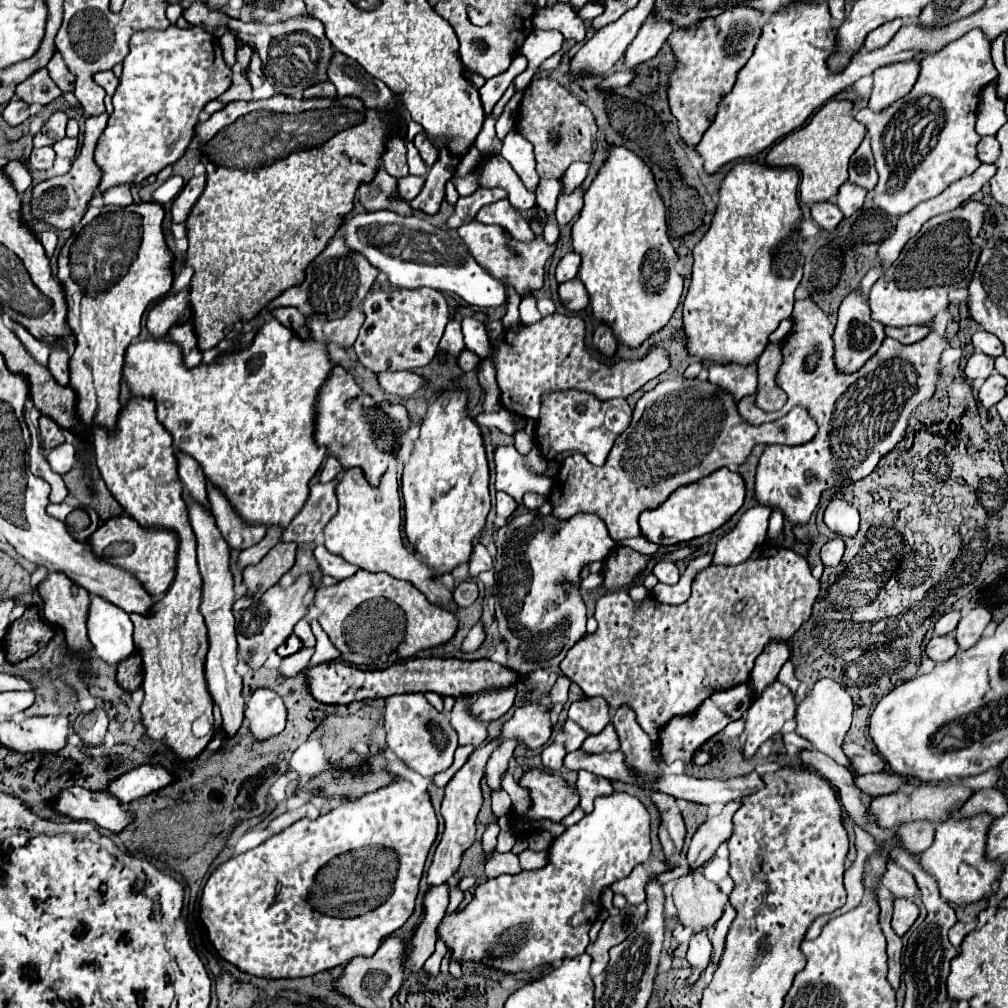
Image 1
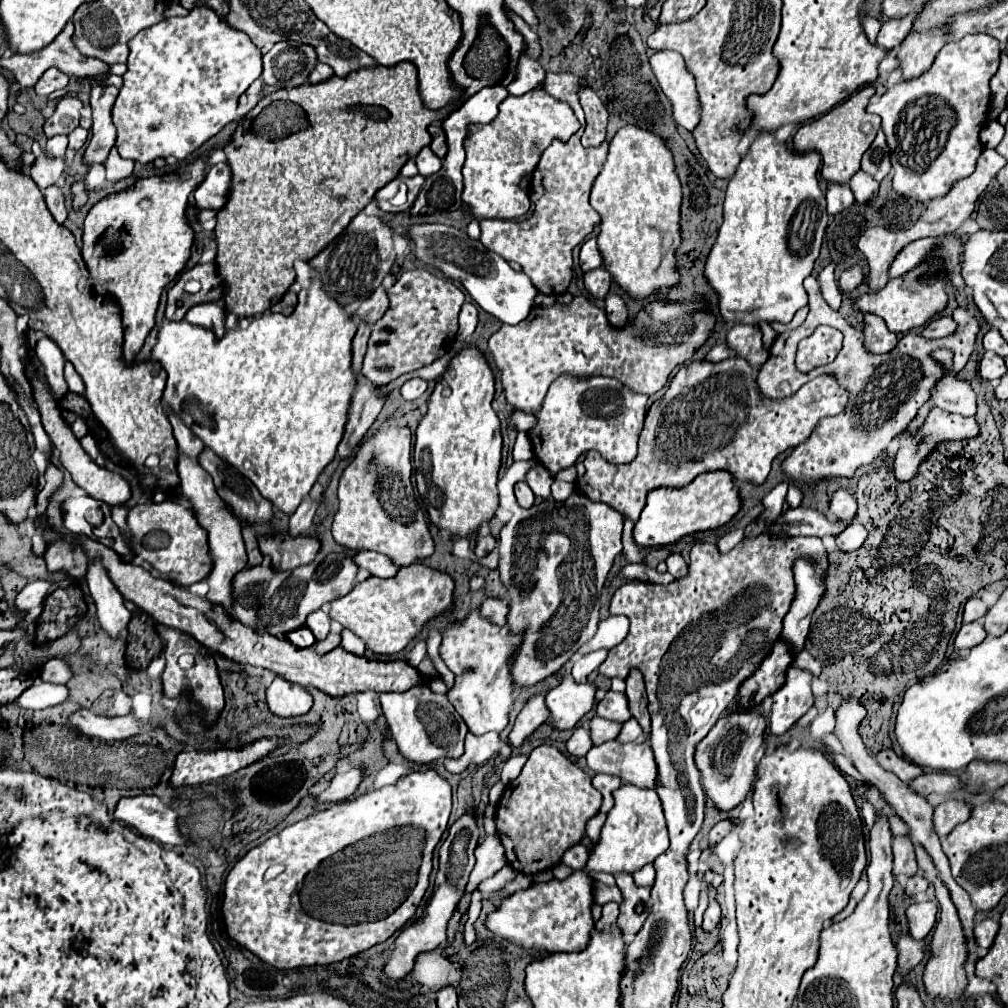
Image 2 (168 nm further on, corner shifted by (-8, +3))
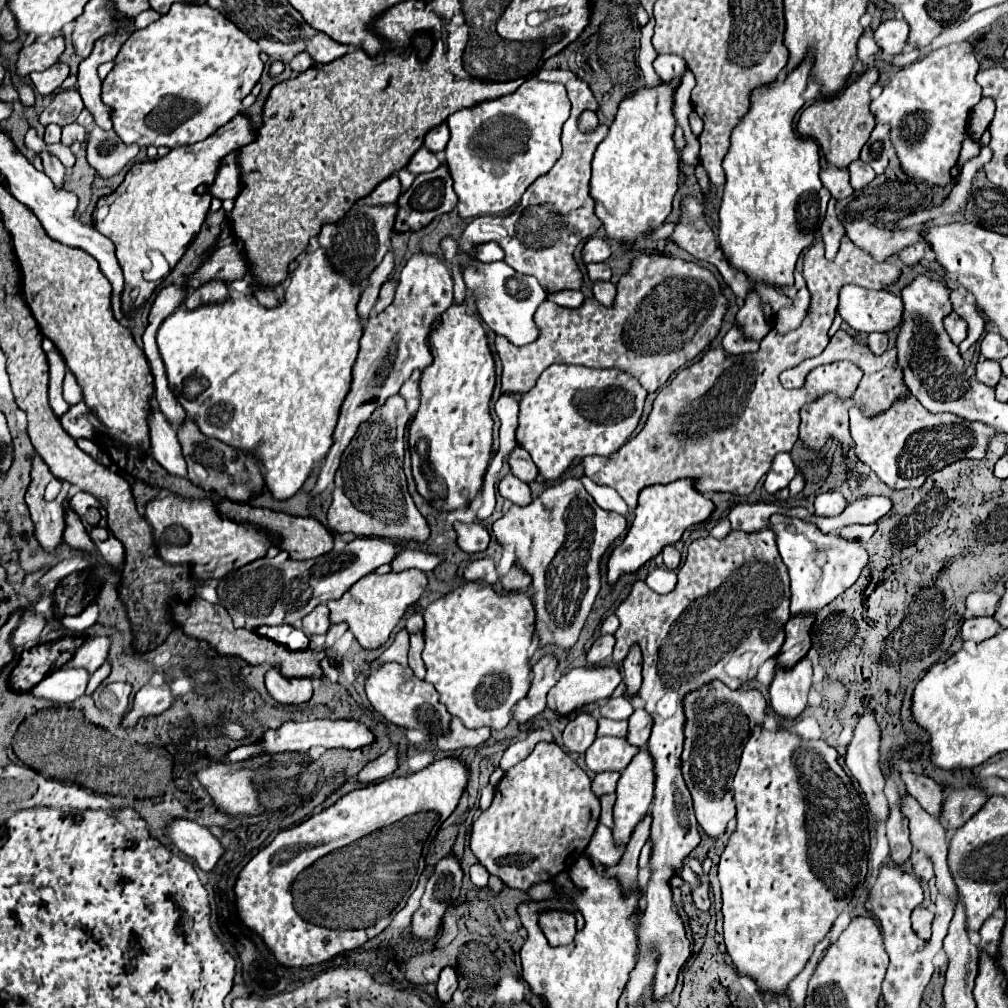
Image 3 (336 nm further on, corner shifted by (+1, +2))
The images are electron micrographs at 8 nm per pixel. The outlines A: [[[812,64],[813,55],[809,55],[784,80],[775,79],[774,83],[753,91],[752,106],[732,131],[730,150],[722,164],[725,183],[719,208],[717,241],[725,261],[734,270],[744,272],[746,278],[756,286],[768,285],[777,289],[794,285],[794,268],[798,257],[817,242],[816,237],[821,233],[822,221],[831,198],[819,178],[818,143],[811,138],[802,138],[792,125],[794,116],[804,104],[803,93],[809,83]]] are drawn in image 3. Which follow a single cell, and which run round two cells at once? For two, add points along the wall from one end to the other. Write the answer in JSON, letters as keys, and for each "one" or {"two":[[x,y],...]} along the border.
{"A":"one"}

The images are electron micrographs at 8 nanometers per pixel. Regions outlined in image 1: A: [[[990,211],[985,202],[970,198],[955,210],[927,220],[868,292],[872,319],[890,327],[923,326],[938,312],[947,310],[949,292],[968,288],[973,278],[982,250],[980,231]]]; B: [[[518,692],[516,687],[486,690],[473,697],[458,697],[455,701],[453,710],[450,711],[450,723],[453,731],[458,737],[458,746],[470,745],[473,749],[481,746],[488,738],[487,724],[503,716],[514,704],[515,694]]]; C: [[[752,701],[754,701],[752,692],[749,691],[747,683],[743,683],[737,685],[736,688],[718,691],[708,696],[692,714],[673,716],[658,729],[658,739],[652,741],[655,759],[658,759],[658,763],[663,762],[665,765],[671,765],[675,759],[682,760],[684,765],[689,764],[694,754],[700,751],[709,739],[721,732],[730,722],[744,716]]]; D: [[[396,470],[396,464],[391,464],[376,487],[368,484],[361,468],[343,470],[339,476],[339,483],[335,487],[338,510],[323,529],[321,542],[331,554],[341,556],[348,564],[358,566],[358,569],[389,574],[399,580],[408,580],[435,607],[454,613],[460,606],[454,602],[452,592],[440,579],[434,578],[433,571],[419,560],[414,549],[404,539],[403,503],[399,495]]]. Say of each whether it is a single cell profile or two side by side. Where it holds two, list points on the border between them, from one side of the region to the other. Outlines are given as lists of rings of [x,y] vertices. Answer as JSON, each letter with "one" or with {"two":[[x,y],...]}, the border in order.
{"A":"one","B":{"two":[[478,695],[469,704],[469,711],[486,724]]},"C":"one","D":"one"}

